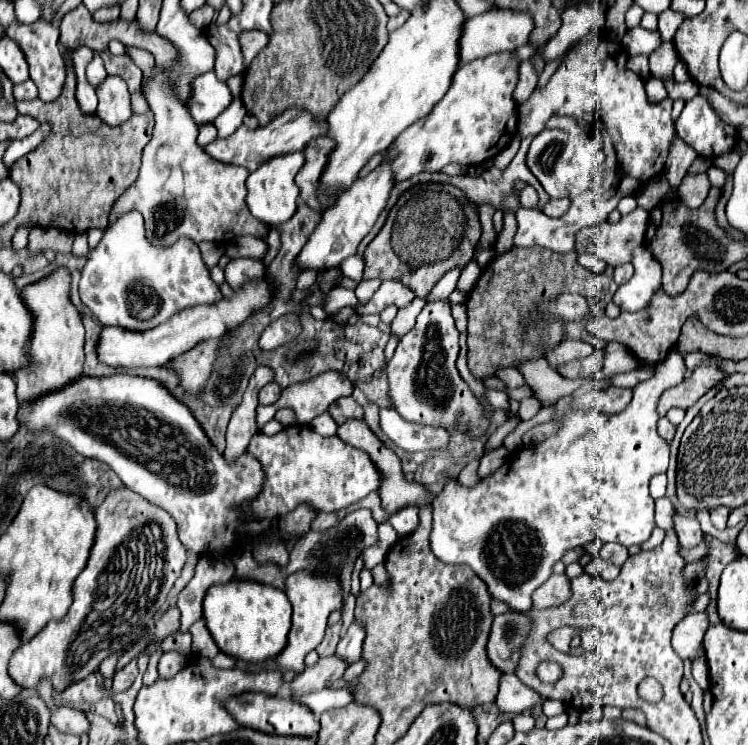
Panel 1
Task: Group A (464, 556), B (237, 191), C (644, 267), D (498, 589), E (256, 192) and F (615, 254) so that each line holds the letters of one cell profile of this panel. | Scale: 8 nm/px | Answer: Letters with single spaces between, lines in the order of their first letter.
A D
B
C
E
F

